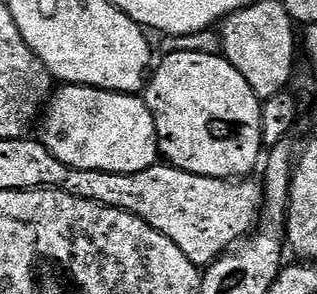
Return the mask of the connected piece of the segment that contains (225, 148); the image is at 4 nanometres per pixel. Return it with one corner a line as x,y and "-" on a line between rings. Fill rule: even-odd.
219,52
172,53
159,65
160,62
151,70
142,96
154,119
156,144
163,160
176,169
203,177
247,178
251,174
248,172
261,164
264,145
260,118
262,102
250,91
250,83
246,83

